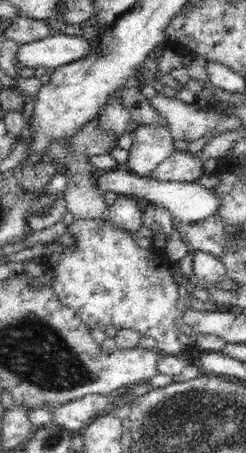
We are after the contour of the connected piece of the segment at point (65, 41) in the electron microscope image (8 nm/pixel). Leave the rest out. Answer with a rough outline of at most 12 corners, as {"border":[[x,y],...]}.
{"border":[[52,34],[19,45],[24,68],[58,68],[88,56],[95,42]]}

